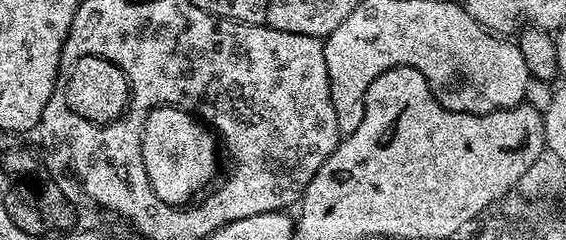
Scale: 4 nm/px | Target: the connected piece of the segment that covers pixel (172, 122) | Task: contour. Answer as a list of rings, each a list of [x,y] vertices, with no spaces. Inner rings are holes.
[[[157,106],[155,110],[146,113],[146,119],[142,122],[140,148],[144,156],[144,172],[148,172],[152,192],[156,192],[156,196],[160,196],[160,200],[170,206],[187,205],[219,177],[219,139],[205,122],[187,110],[181,110],[179,106]]]

